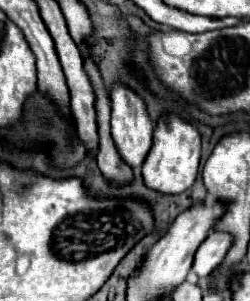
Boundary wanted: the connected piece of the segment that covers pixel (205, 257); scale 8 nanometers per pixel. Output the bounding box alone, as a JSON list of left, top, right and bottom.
[192,232,232,278]

